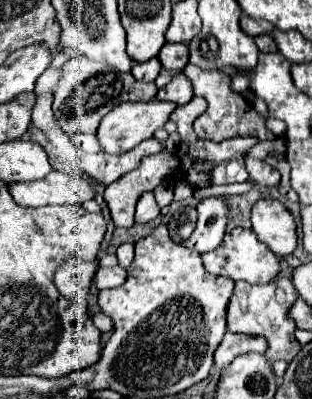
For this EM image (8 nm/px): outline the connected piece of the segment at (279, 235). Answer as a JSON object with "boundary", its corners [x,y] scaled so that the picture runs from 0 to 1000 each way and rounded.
{"boundary":[[[833,499],[808,519],[808,574],[885,639],[929,639],[949,624],[949,554],[885,499]]]}

